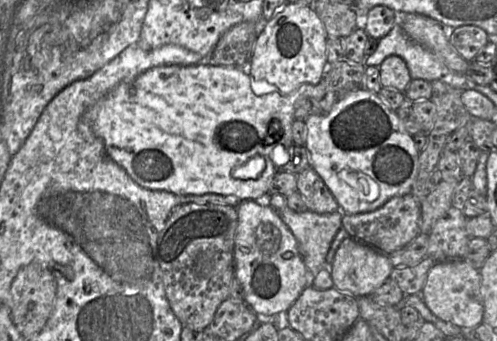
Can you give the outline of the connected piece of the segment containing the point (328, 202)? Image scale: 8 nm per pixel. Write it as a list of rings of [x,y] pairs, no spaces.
[[[312,167],[295,175],[297,191],[301,194],[309,211],[317,214],[328,214],[340,210],[333,194]]]

